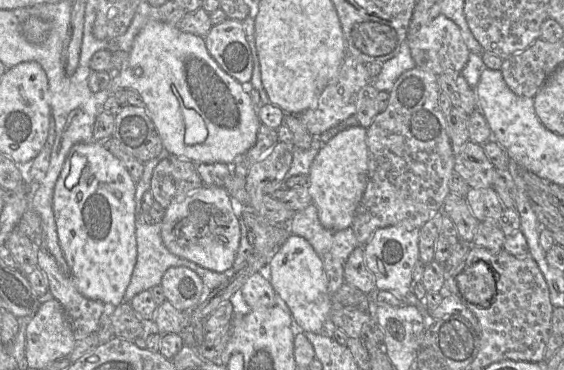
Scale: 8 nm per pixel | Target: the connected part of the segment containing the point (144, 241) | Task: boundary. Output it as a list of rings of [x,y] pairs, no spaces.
[[[163,148],[161,153],[157,157],[147,161],[144,164],[143,175],[141,179],[139,180],[139,182],[136,184],[135,234],[136,234],[136,243],[137,243],[137,259],[136,259],[136,264],[131,275],[130,282],[127,286],[126,292],[123,297],[123,302],[130,303],[130,301],[136,294],[144,290],[149,290],[156,285],[160,285],[164,273],[170,267],[184,266],[193,270],[203,281],[204,286],[208,289],[215,289],[228,279],[226,278],[226,275],[224,275],[223,273],[218,273],[218,272],[206,269],[192,261],[189,261],[187,259],[184,259],[184,258],[181,258],[172,254],[163,243],[163,240],[161,237],[160,223],[146,224],[143,221],[143,218],[142,218],[143,210],[141,208],[142,196],[147,191],[151,190],[151,180],[152,180],[152,175],[153,175],[155,167],[158,165],[158,163],[162,159],[167,158],[168,156],[169,156],[169,152],[165,148]]]

